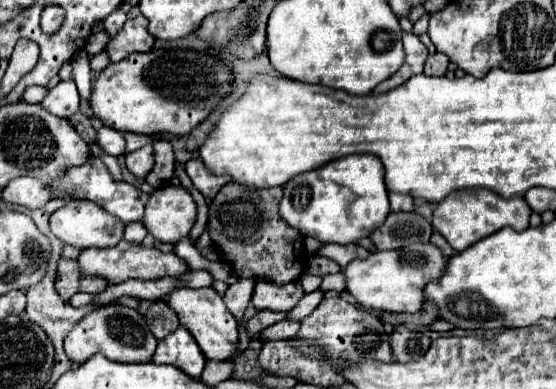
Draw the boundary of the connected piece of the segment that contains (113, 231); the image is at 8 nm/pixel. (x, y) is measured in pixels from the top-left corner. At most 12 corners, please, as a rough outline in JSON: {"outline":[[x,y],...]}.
{"outline":[[88,199],[50,217],[52,233],[78,249],[120,243],[126,223]]}

